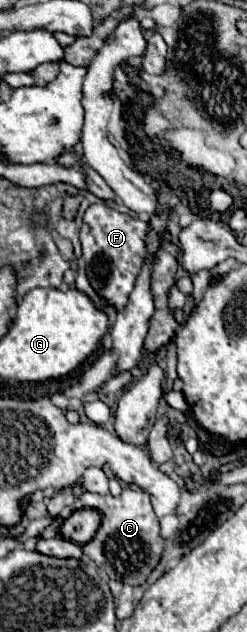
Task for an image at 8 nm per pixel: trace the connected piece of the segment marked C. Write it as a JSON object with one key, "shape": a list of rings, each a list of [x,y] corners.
{"shape":[[[125,487],[123,493],[119,497],[113,495],[95,495],[89,491],[83,491],[75,503],[71,507],[65,507],[49,527],[45,527],[45,531],[41,533],[45,539],[47,537],[61,537],[59,529],[63,525],[63,521],[67,519],[69,511],[75,509],[97,509],[101,513],[101,527],[95,533],[95,537],[81,545],[81,551],[85,555],[89,555],[105,573],[109,579],[127,583],[127,585],[141,585],[151,569],[159,563],[161,559],[161,551],[163,551],[163,541],[159,537],[159,521],[153,513],[151,501],[149,501],[149,493],[145,493],[143,489],[137,487]]]}

